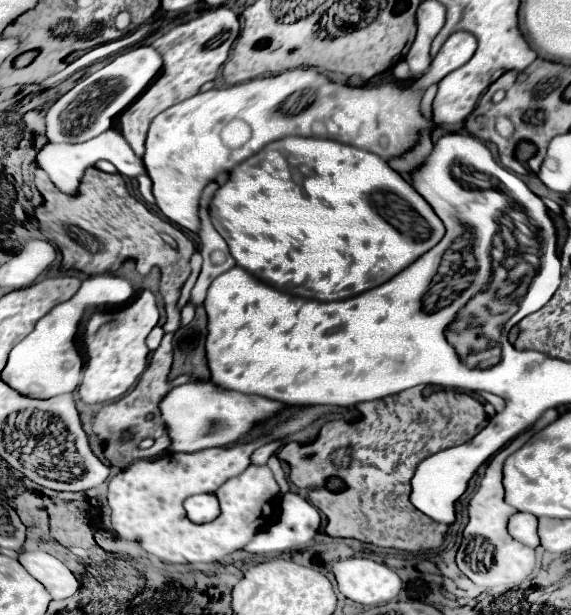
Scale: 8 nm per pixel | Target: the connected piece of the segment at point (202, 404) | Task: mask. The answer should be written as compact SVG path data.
M212 381L174 387L160 403L162 419L166 421L172 439L170 451L198 451L238 443L256 423L272 419L282 409L286 409L286 405L264 397L244 395L238 391L216 391Z

